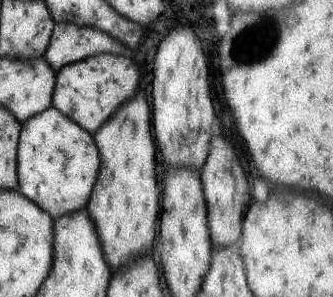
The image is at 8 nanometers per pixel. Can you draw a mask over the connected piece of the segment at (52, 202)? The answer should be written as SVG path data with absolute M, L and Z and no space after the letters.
M56 107L22 123L17 150L19 192L54 219L87 205L101 165L94 136Z

